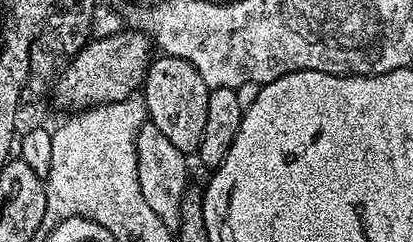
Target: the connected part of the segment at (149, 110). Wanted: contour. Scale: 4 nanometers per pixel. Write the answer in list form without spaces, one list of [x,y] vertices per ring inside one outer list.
[[[161,54],[153,58],[148,65],[148,72],[144,75],[142,84],[142,98],[147,122],[154,124],[183,155],[191,156],[200,150],[202,132],[206,130],[206,105],[209,90],[206,81],[202,81],[202,73],[198,73],[196,66],[182,57]]]

